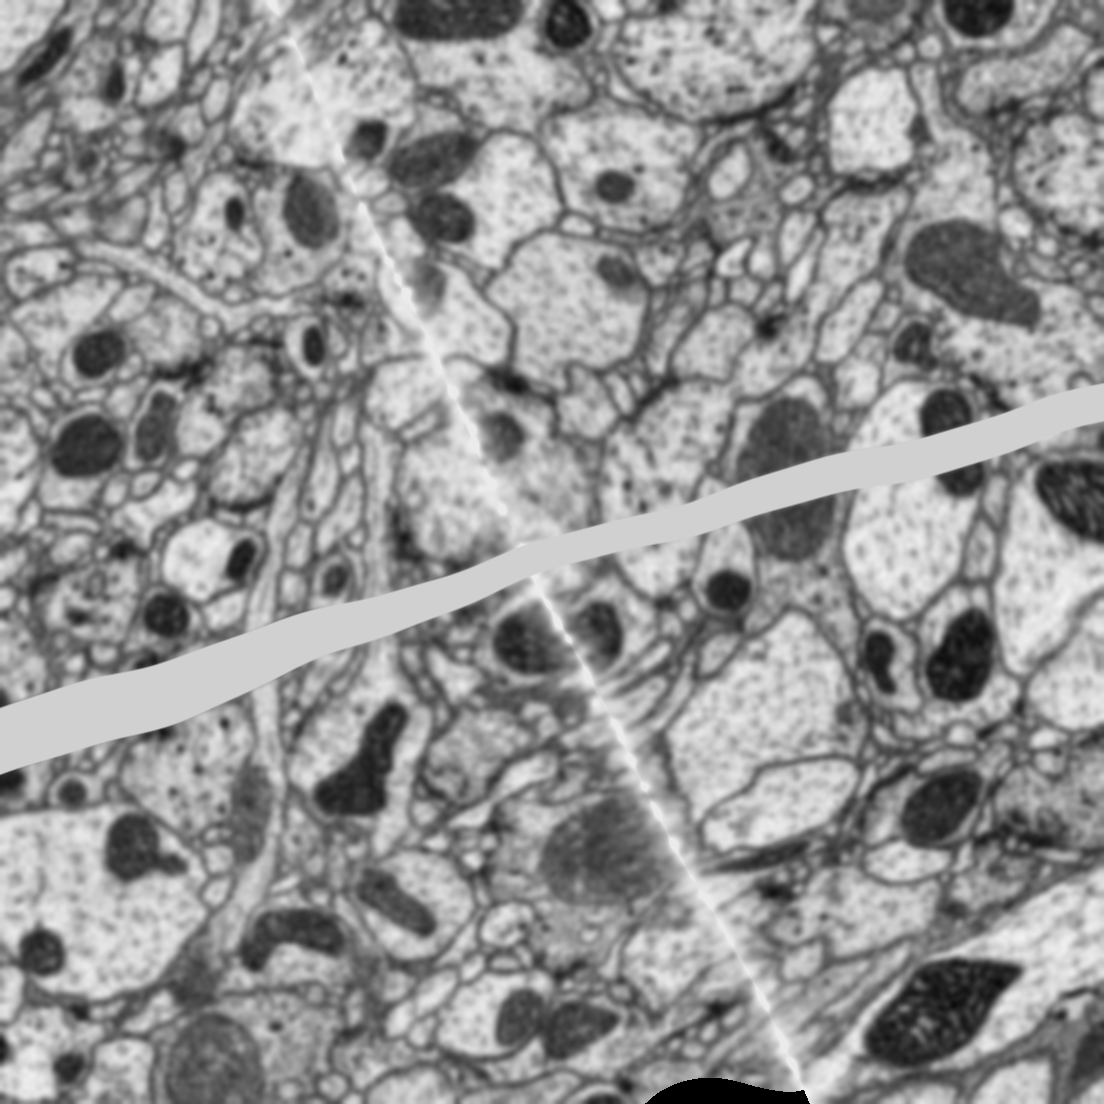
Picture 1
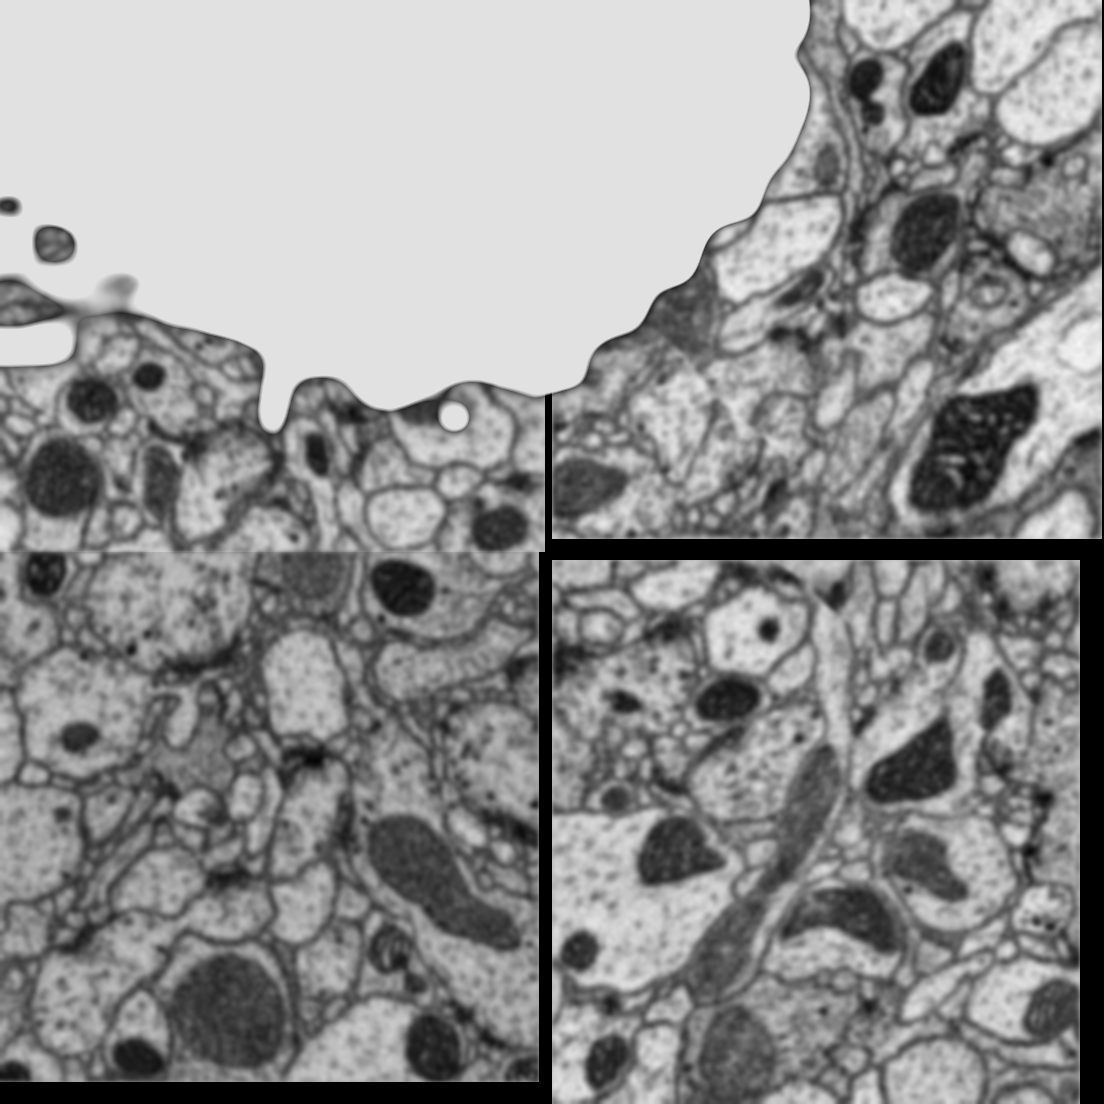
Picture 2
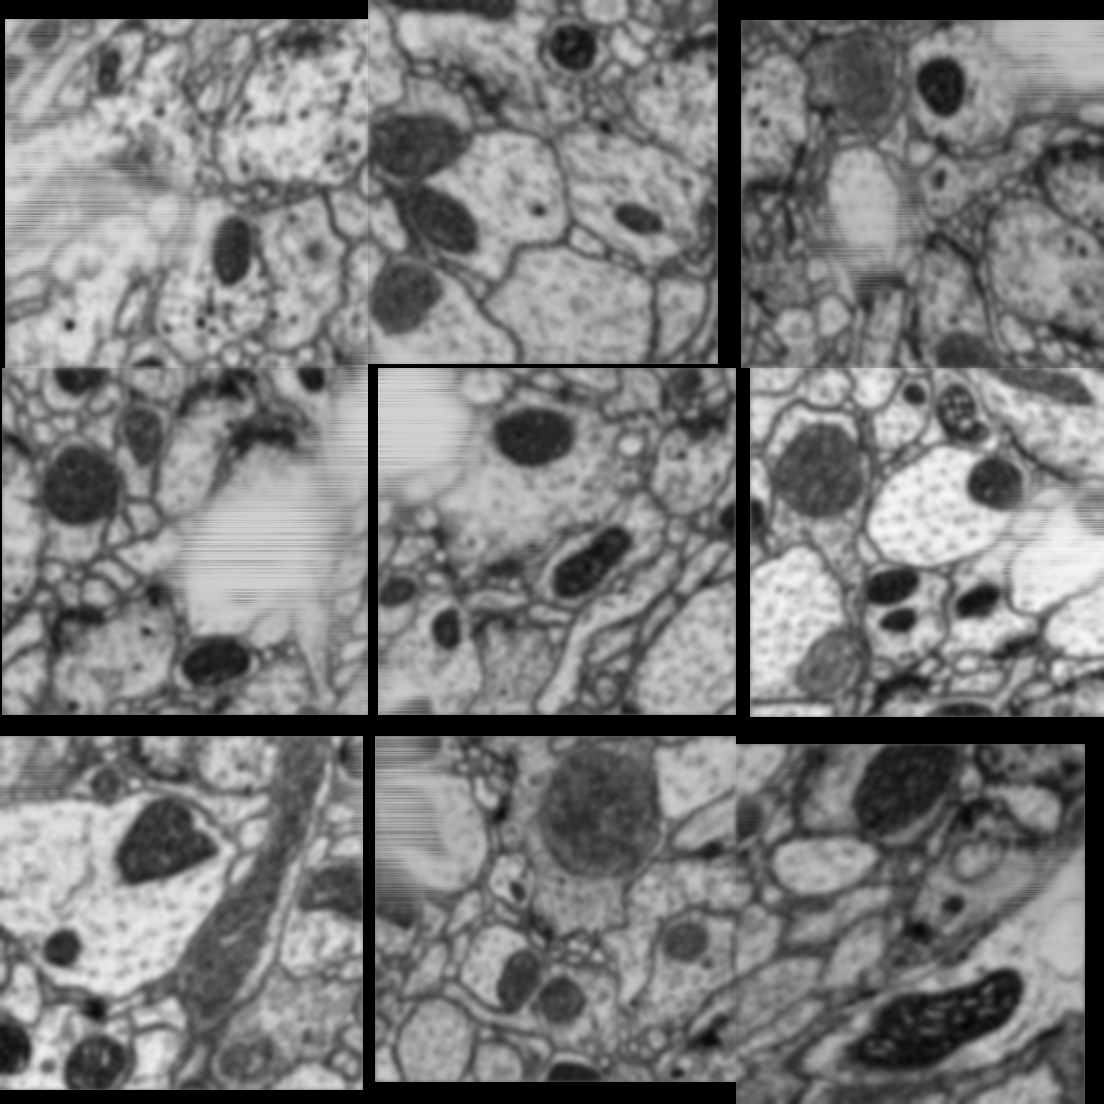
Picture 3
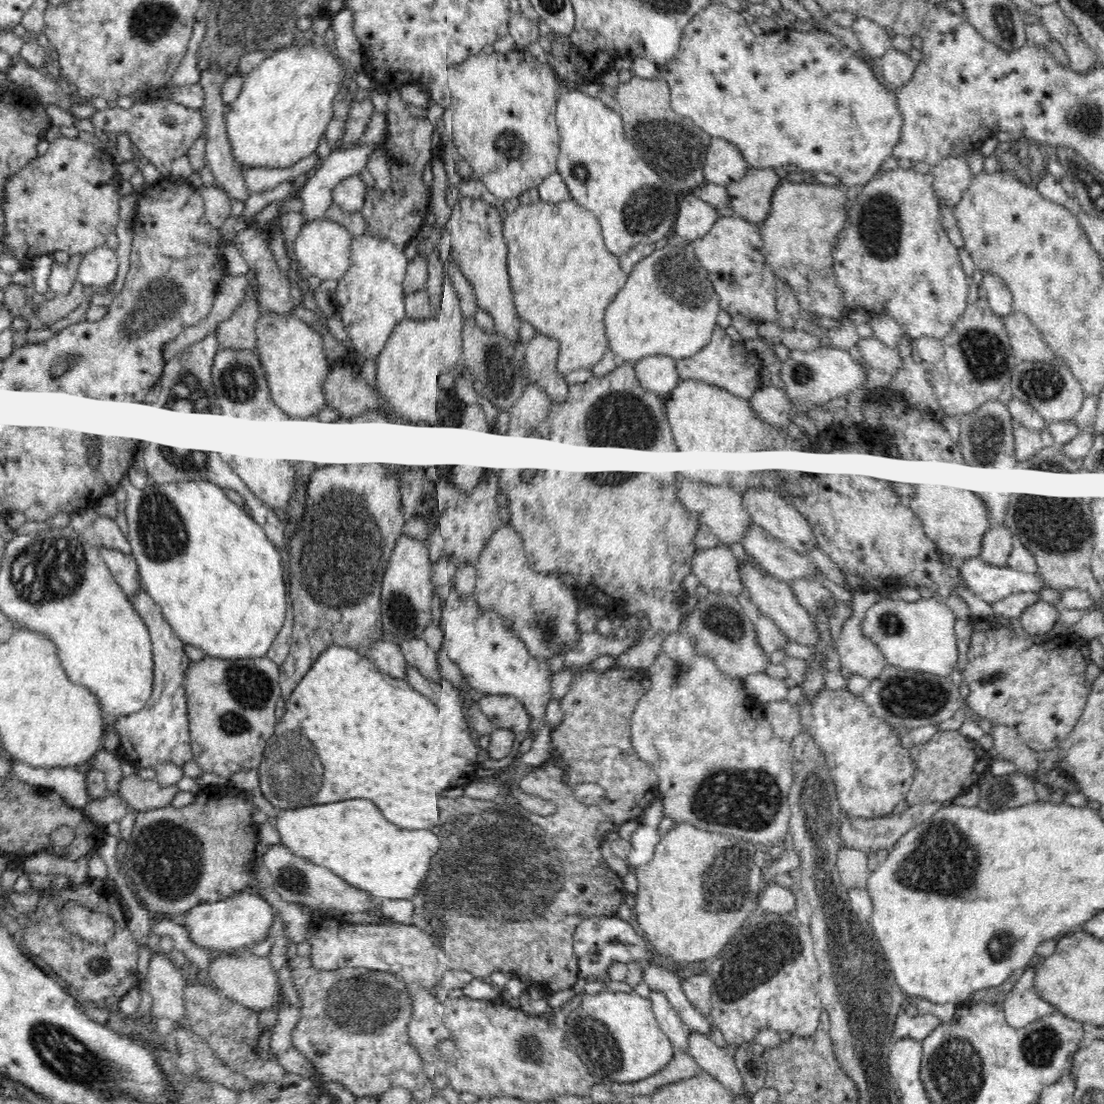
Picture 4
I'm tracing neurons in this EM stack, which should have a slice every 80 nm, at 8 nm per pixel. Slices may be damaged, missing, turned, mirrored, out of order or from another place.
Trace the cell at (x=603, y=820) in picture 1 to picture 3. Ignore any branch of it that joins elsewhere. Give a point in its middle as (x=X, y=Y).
(x=571, y=887)

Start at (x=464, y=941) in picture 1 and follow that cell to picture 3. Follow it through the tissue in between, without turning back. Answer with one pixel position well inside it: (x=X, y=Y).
(x=470, y=906)

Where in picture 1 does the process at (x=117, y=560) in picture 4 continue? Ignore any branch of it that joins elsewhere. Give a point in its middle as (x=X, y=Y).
(x=980, y=551)

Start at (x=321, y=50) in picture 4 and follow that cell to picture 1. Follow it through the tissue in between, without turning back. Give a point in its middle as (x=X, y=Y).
(x=871, y=115)

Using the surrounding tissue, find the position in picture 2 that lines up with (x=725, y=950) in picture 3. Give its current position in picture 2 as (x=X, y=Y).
(x=803, y=418)

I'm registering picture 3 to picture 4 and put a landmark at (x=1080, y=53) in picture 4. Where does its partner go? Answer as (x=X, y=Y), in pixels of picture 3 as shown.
(x=36, y=91)

